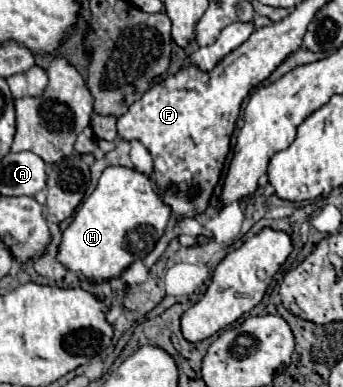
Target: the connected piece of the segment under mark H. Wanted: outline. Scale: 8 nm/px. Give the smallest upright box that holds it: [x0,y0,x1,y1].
[56,167,170,283]

